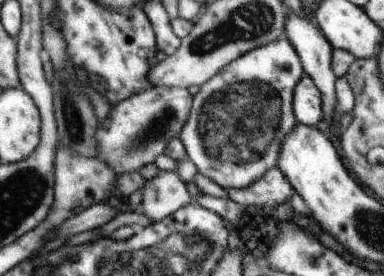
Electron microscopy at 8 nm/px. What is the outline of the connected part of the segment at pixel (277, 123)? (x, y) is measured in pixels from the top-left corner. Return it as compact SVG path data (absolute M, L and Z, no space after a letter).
M280 38L266 46L255 48L224 66L216 76L205 82L193 96L192 108L179 139L192 160L197 172L213 180L224 190L248 188L256 180L264 178L272 168L278 166L278 154L282 150L282 140L298 124L293 110L293 96L296 84L305 75L302 62L290 40Z

